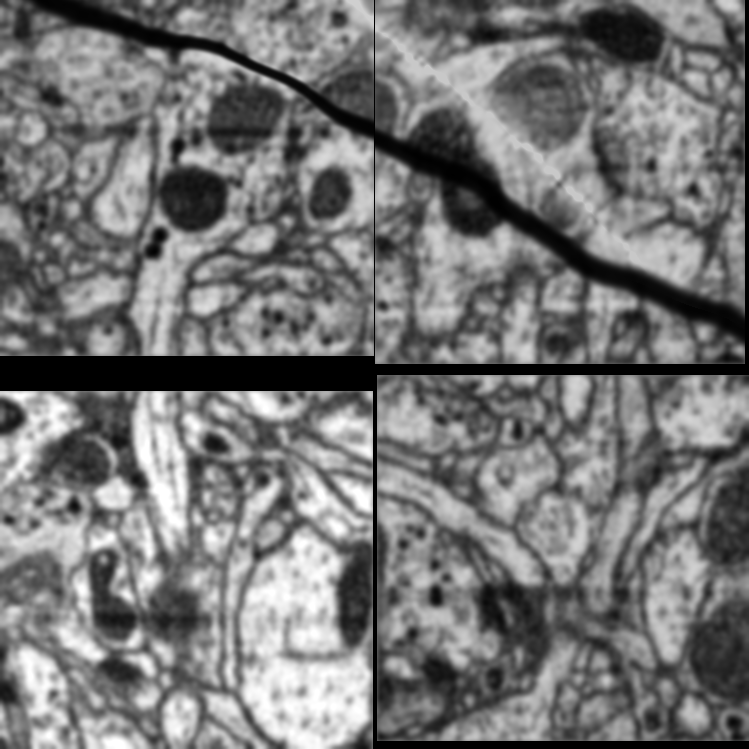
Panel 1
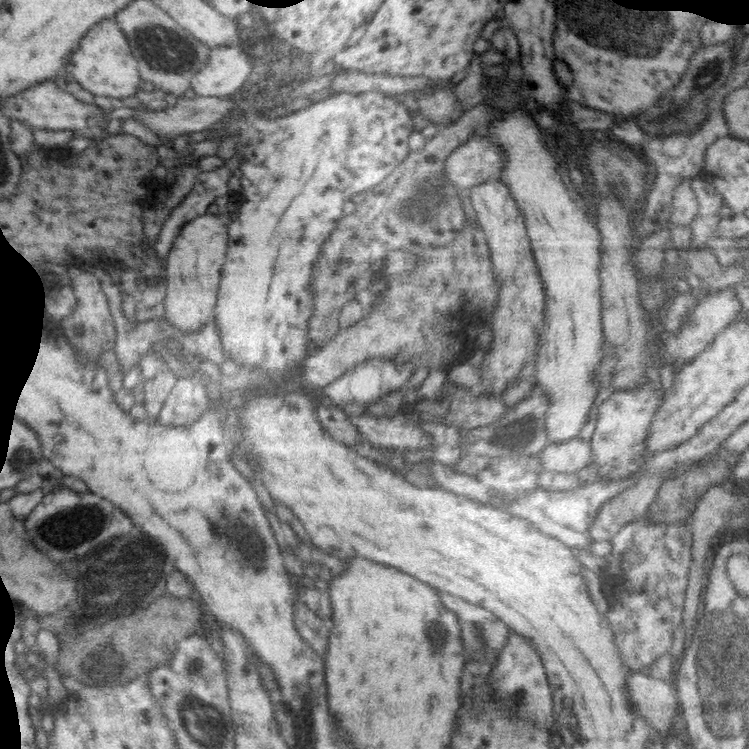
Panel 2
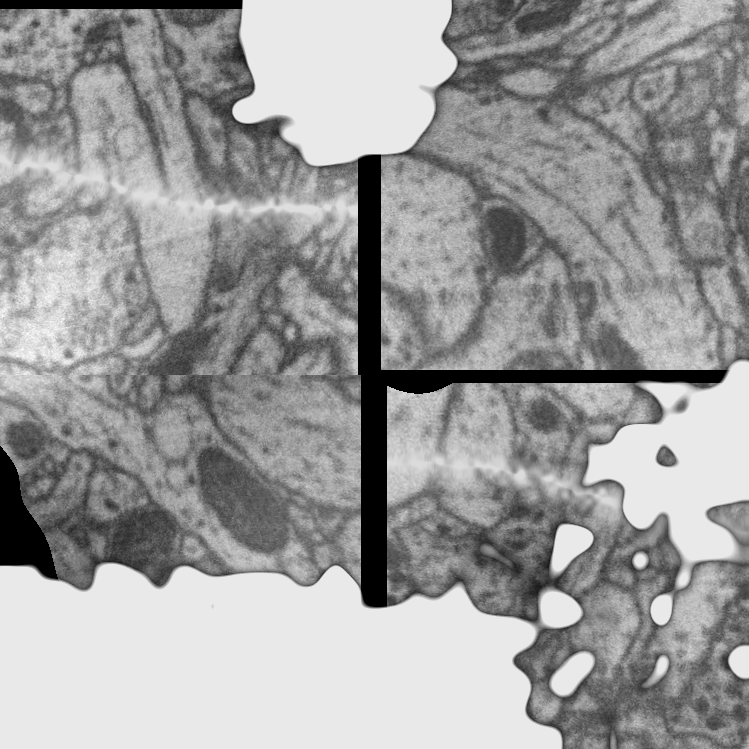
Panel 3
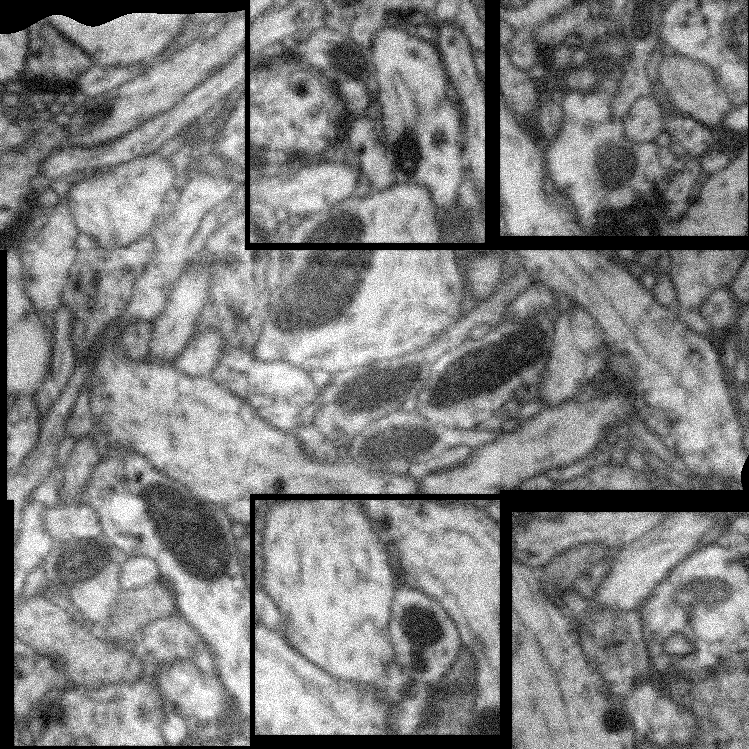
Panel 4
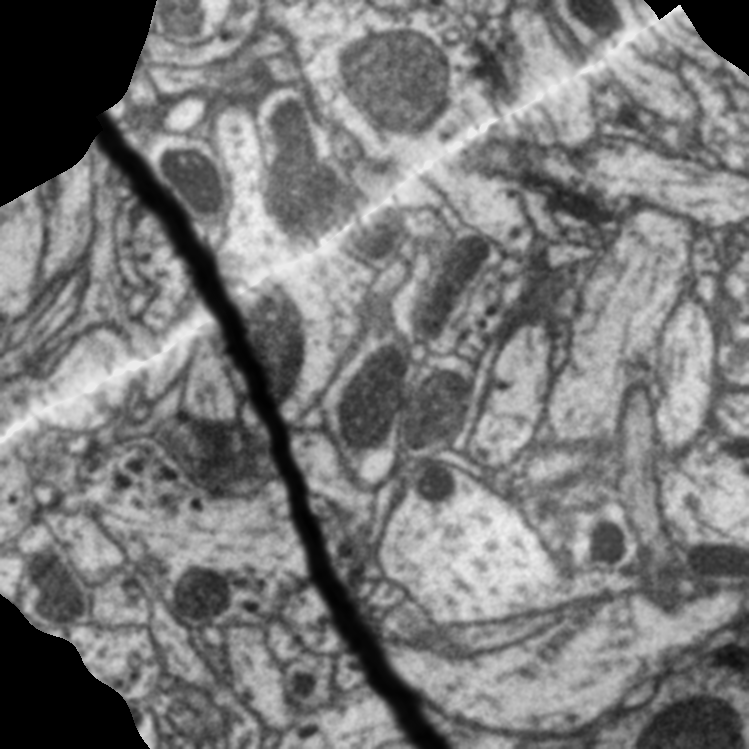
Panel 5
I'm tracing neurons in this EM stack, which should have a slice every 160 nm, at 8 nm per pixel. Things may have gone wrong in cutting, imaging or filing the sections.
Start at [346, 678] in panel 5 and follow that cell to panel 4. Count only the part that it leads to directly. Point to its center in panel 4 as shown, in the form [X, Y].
[136, 572]

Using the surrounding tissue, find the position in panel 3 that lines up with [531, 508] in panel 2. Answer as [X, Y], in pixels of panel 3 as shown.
[575, 92]

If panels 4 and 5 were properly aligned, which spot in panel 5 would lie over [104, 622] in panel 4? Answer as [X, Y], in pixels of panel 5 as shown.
[375, 733]

